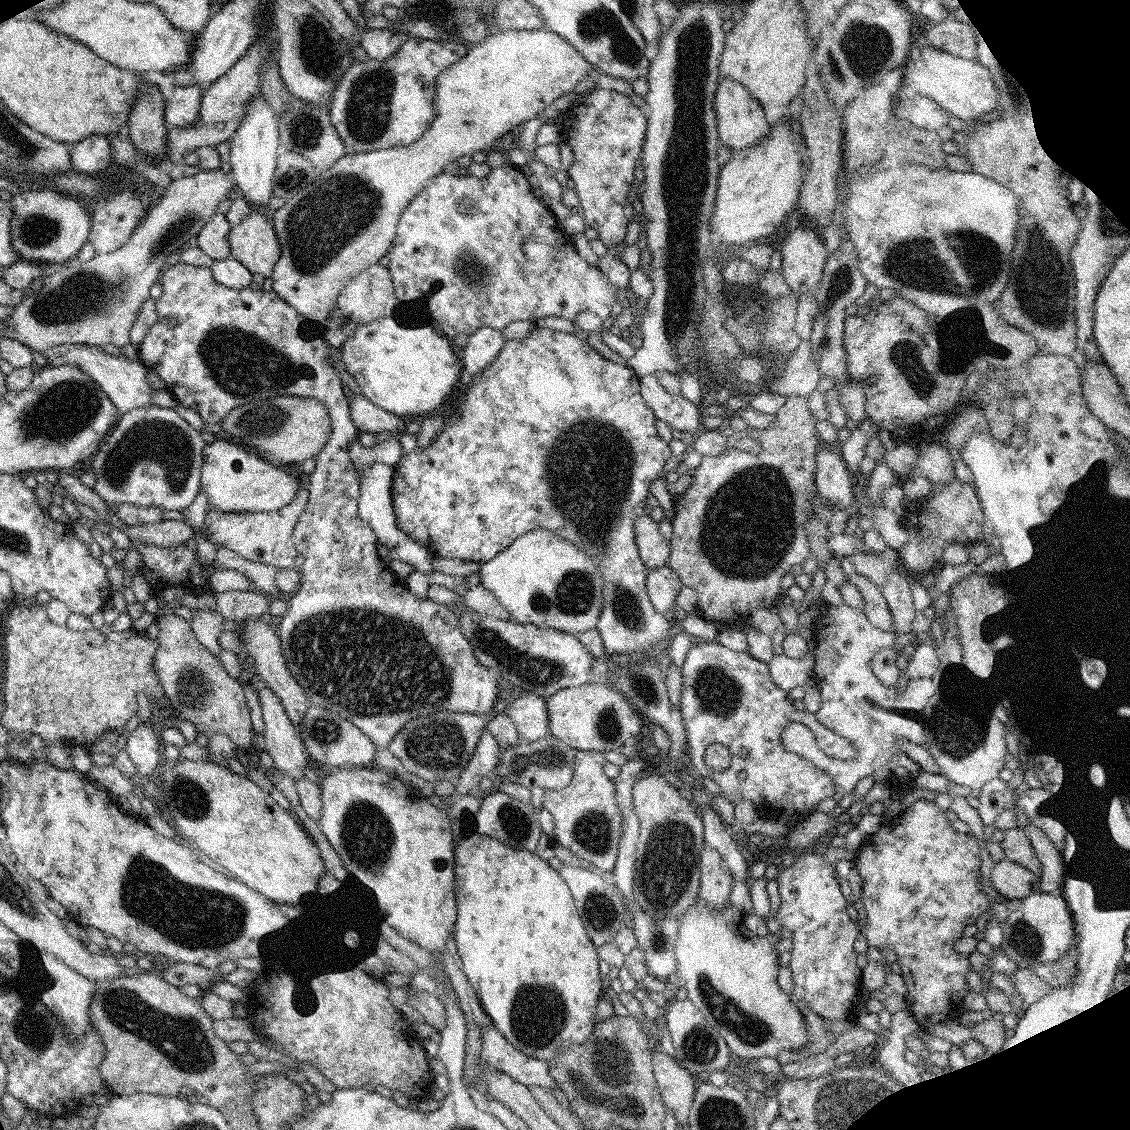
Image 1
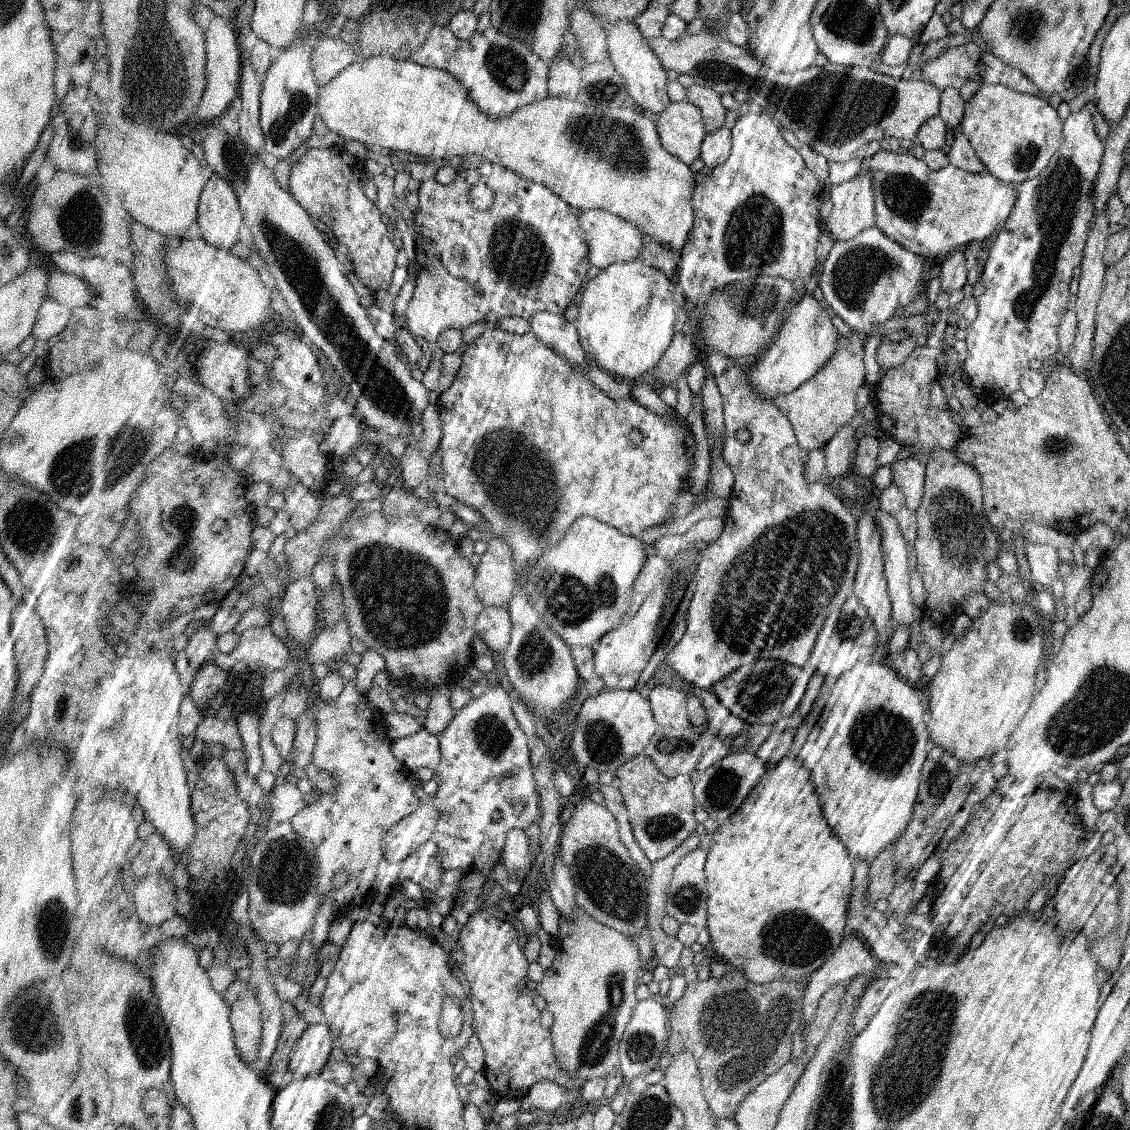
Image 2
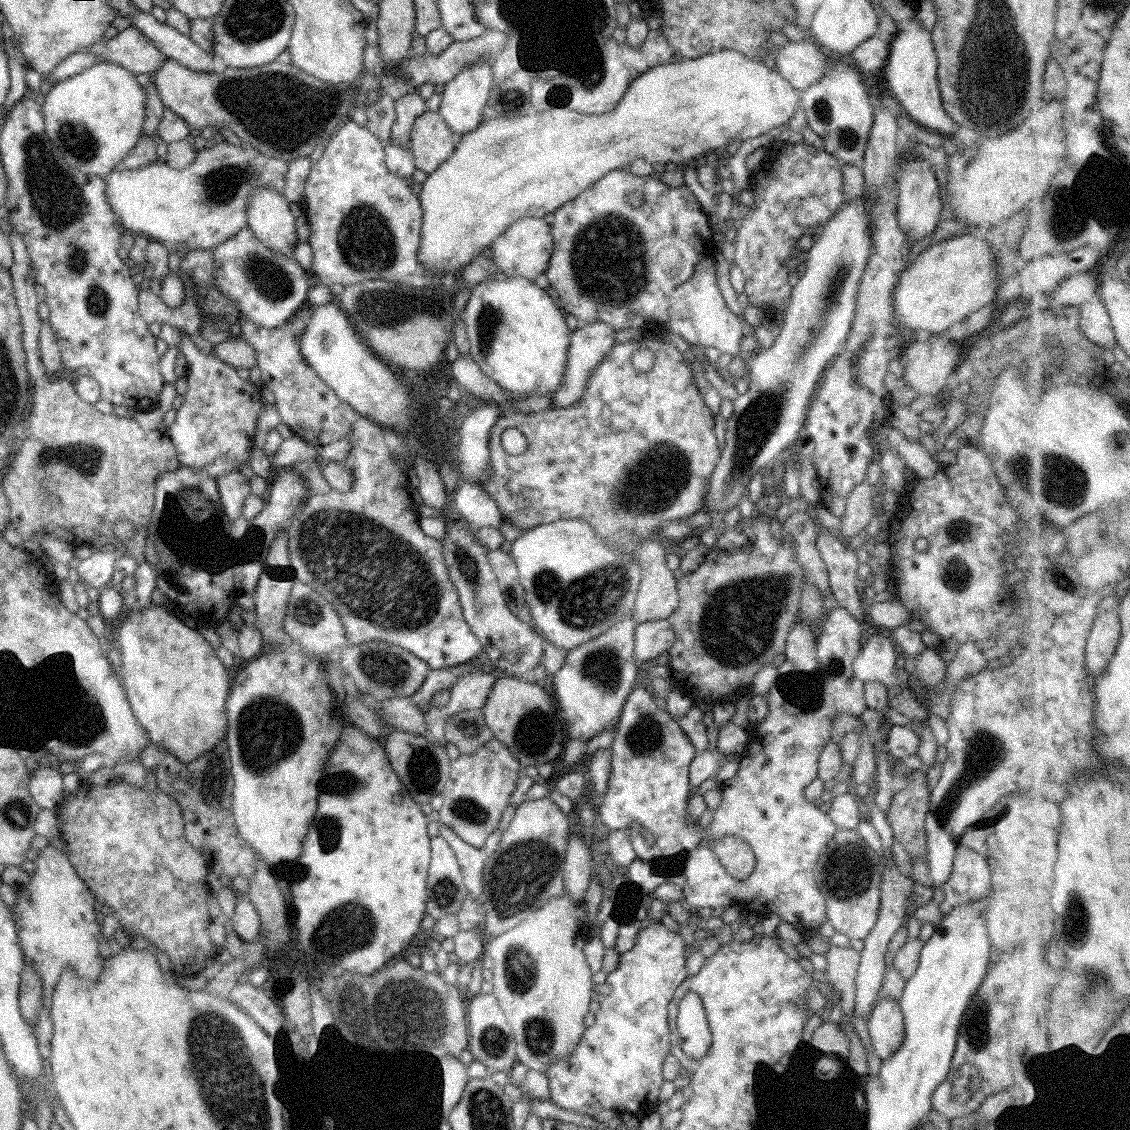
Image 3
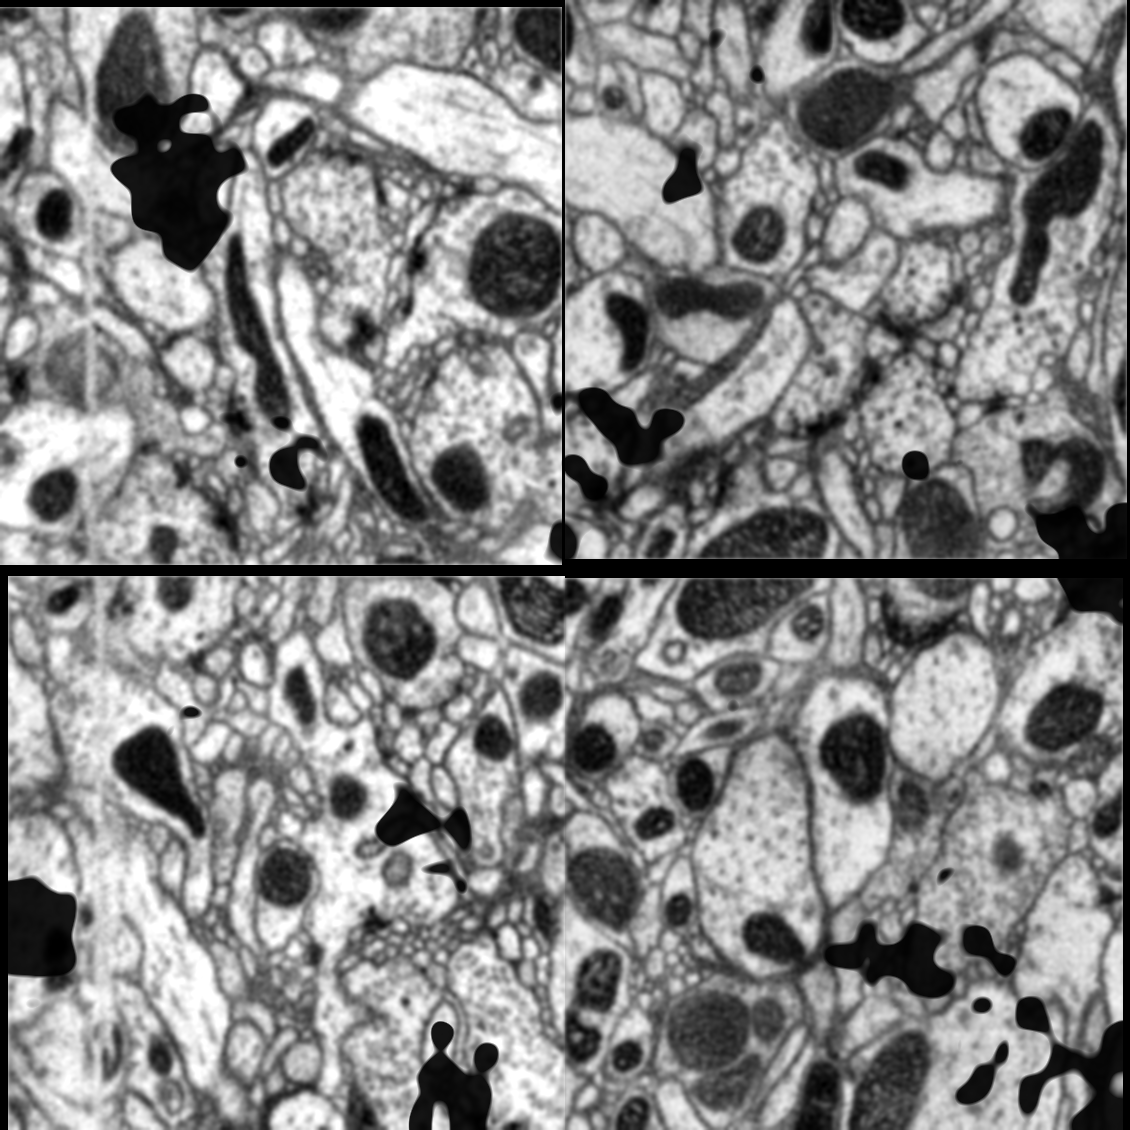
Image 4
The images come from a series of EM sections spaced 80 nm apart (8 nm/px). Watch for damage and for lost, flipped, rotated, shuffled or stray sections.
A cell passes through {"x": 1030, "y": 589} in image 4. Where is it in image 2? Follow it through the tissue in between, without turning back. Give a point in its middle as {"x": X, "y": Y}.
{"x": 1042, "y": 560}

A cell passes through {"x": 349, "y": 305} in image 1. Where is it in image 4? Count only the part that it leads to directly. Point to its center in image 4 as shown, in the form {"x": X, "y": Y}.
{"x": 597, "y": 245}

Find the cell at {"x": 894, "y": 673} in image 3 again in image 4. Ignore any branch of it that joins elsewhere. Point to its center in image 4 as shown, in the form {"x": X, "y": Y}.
{"x": 252, "y": 662}

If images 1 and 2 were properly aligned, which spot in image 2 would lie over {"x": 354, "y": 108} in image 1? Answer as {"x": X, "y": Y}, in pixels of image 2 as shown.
{"x": 515, "y": 55}

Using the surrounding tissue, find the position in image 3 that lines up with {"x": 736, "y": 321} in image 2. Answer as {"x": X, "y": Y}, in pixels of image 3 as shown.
{"x": 394, "y": 327}

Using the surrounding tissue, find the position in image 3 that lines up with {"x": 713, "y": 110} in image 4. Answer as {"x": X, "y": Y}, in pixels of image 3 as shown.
{"x": 413, "y": 117}

